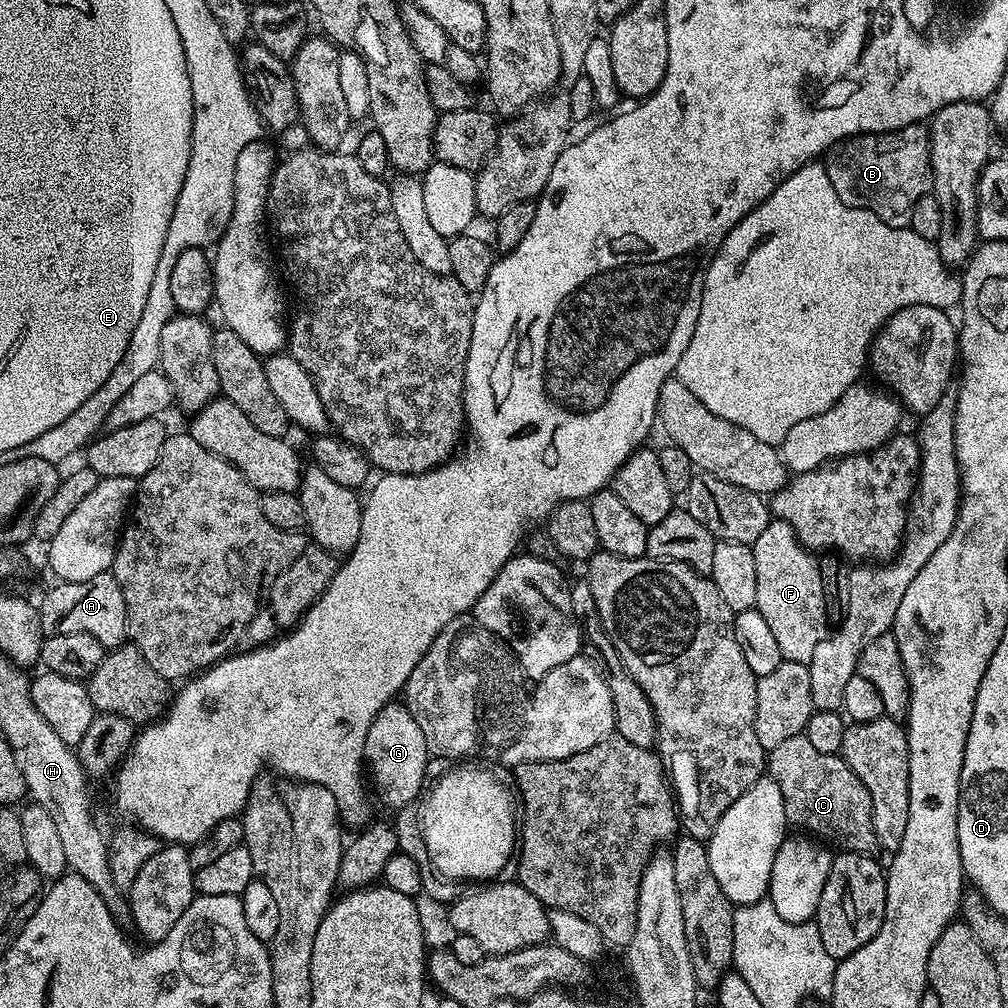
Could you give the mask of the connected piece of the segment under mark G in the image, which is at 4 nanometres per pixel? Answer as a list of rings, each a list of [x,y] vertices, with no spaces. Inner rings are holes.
[[[393,702],[375,716],[370,730],[367,731],[364,758],[384,805],[402,808],[415,800],[422,788],[430,757],[422,730],[405,705]]]

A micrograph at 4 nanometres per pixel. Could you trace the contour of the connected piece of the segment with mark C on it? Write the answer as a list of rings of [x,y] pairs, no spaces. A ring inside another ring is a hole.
[[[801,734],[786,738],[786,742],[770,749],[766,756],[766,772],[778,782],[778,790],[782,790],[789,825],[805,828],[808,831],[805,833],[840,852],[872,854],[877,851],[870,794],[843,756],[818,754],[817,748]]]

